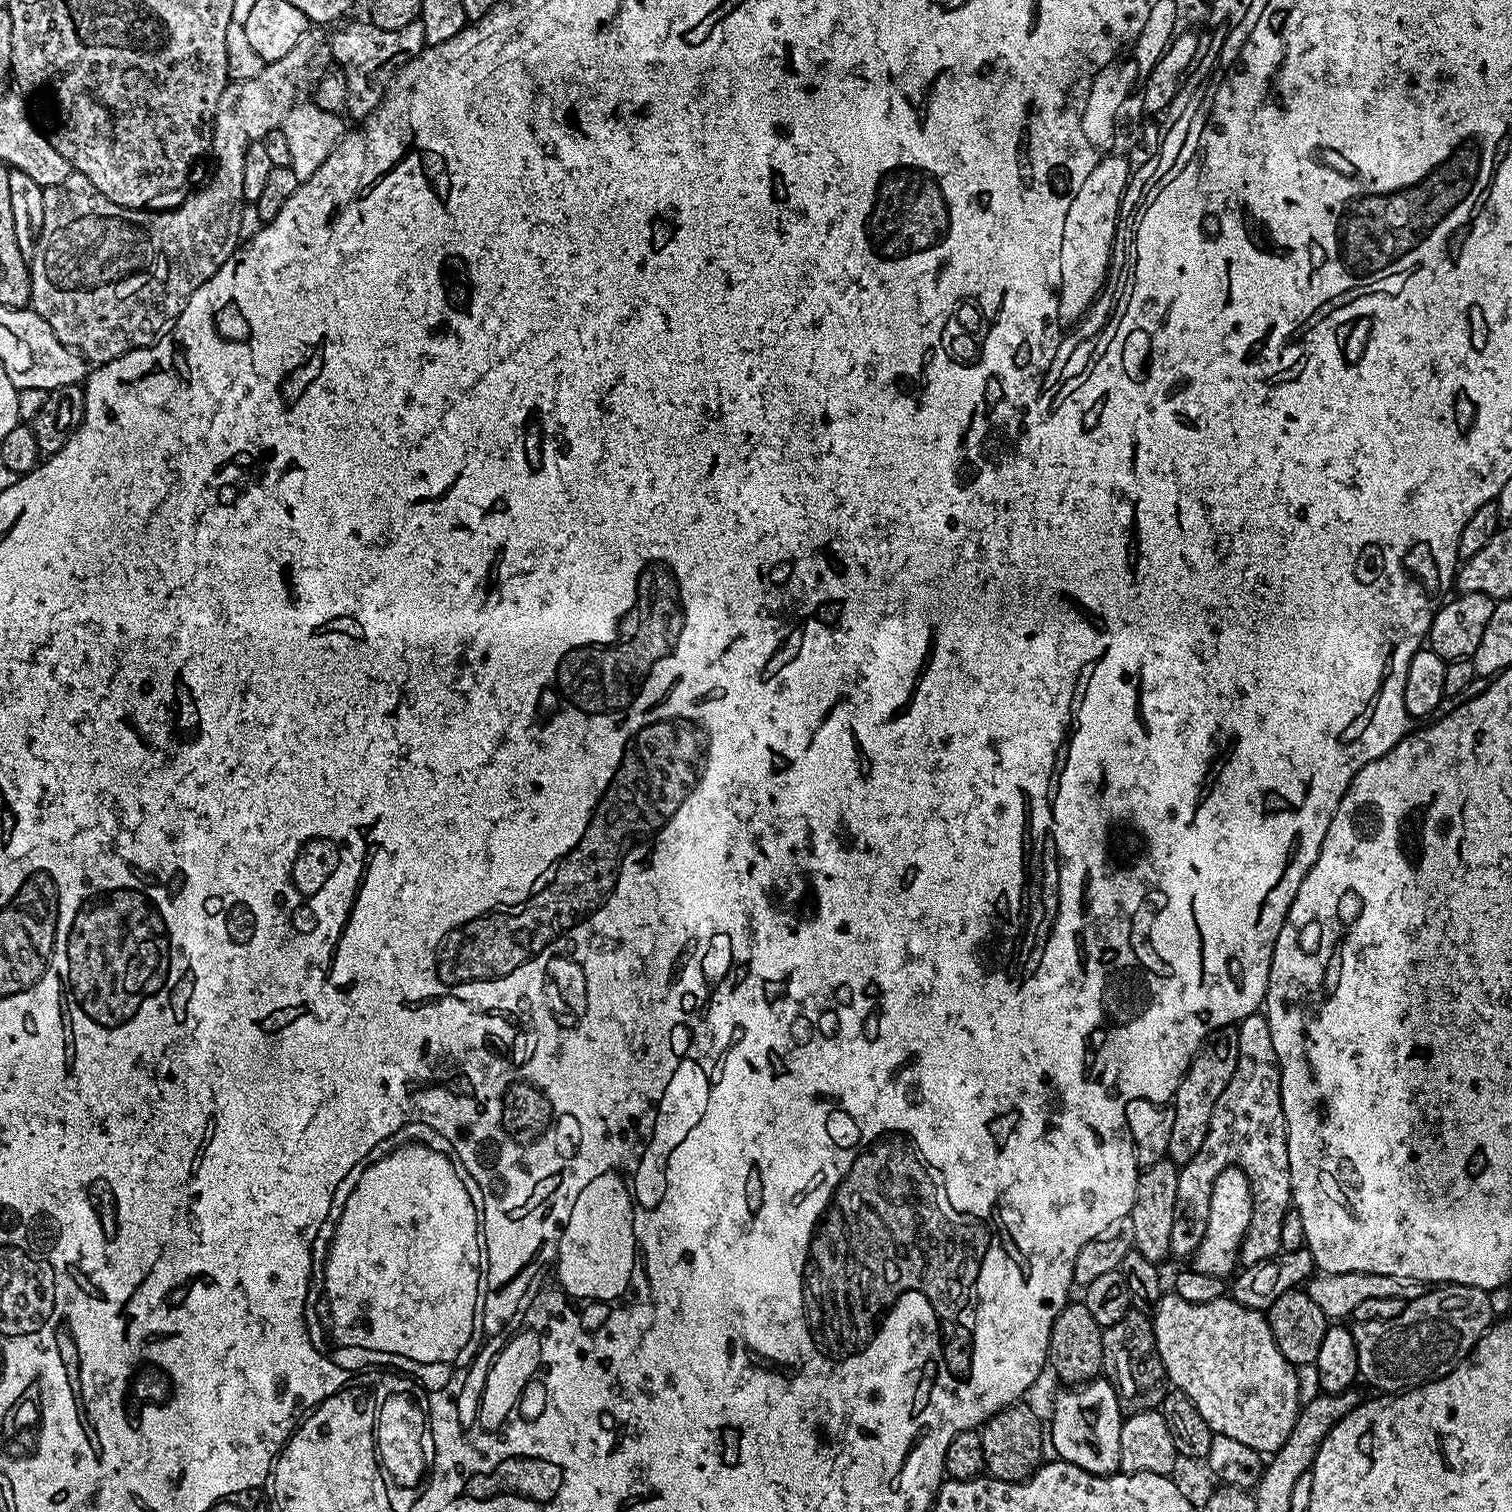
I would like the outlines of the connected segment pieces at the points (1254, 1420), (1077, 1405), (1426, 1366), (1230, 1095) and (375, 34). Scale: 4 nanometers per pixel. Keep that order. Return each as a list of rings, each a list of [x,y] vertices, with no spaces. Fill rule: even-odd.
[[[1164,1294],[1156,1301],[1151,1318],[1156,1349],[1169,1385],[1175,1391],[1184,1392],[1186,1398],[1194,1402],[1198,1414],[1206,1418],[1213,1433],[1234,1438],[1261,1454],[1278,1451],[1286,1442],[1302,1403],[1297,1369],[1282,1354],[1282,1350],[1278,1350],[1267,1315],[1255,1308],[1242,1306],[1231,1298],[1195,1304],[1175,1294]]]
[[[1097,1378],[1090,1380],[1086,1384],[1069,1387],[1068,1392],[1064,1392],[1056,1400],[1056,1405],[1052,1408],[1052,1428],[1050,1424],[1050,1448],[1056,1451],[1055,1455],[1066,1461],[1068,1464],[1078,1466],[1082,1470],[1086,1470],[1092,1476],[1111,1476],[1120,1472],[1120,1425],[1122,1423],[1122,1413],[1120,1411],[1120,1403],[1116,1397],[1116,1389],[1112,1386],[1112,1381],[1107,1378]]]
[[[1445,1284],[1425,1290],[1417,1300],[1409,1300],[1405,1303],[1402,1314],[1398,1314],[1398,1318],[1351,1325],[1358,1350],[1360,1376],[1368,1379],[1377,1388],[1375,1391],[1380,1394],[1399,1394],[1410,1388],[1416,1388],[1419,1384],[1441,1380],[1471,1354],[1472,1347],[1484,1337],[1493,1323],[1494,1317],[1490,1310],[1488,1292],[1485,1289],[1461,1284]]]
[[[1257,1014],[1241,1020],[1236,1028],[1238,1034],[1238,1066],[1230,1086],[1222,1090],[1218,1102],[1214,1102],[1214,1114],[1210,1114],[1210,1130],[1206,1134],[1206,1144],[1200,1155],[1190,1158],[1190,1162],[1180,1168],[1178,1178],[1178,1202],[1174,1210],[1174,1228],[1170,1230],[1171,1255],[1180,1256],[1184,1252],[1192,1254],[1202,1242],[1206,1233],[1207,1214],[1210,1213],[1211,1186],[1215,1176],[1226,1170],[1228,1165],[1239,1165],[1252,1185],[1253,1217],[1244,1243],[1240,1248],[1239,1263],[1247,1266],[1262,1264],[1281,1251],[1282,1222],[1292,1203],[1292,1183],[1290,1182],[1290,1158],[1288,1157],[1288,1127],[1284,1121],[1282,1098],[1280,1097],[1280,1063],[1274,1054],[1274,1038],[1270,1038],[1267,1015]]]
[[[420,19],[410,22],[410,26],[402,26],[402,30],[378,30],[378,26],[370,22],[363,23],[348,24],[338,29],[330,41],[333,61],[346,74],[349,90],[347,111],[352,112],[356,122],[363,121],[365,116],[376,110],[400,68],[426,47]]]

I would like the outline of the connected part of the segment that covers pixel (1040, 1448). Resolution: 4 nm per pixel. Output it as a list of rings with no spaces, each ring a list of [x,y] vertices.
[[[1024,1402],[1010,1404],[995,1412],[979,1429],[984,1451],[984,1466],[987,1475],[994,1480],[1018,1482],[1033,1476],[1045,1459],[1046,1428],[1040,1425],[1040,1416]]]

